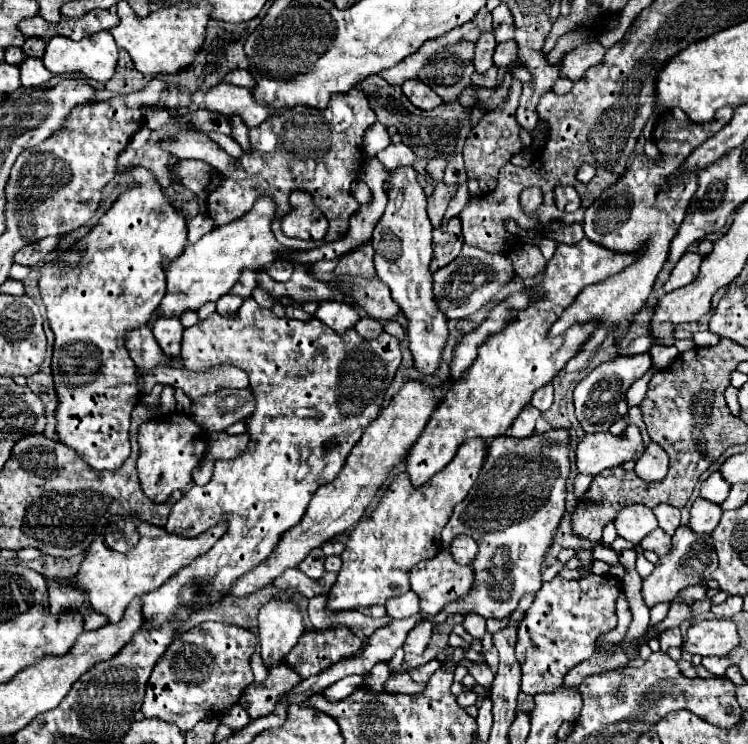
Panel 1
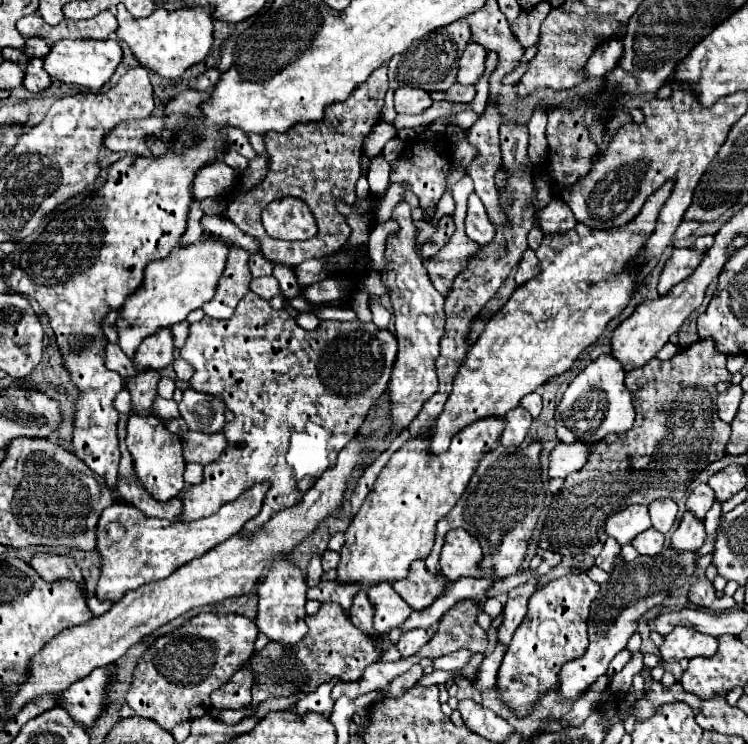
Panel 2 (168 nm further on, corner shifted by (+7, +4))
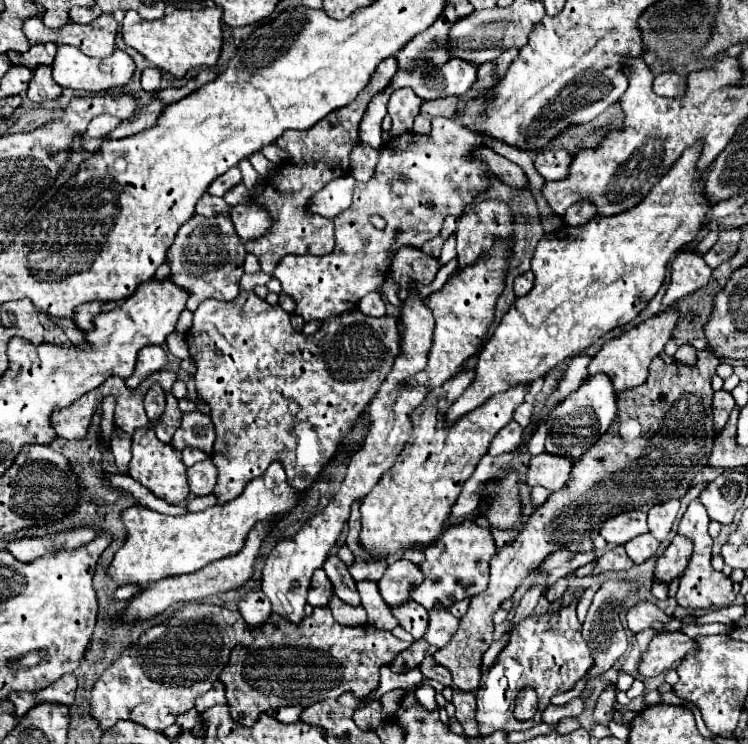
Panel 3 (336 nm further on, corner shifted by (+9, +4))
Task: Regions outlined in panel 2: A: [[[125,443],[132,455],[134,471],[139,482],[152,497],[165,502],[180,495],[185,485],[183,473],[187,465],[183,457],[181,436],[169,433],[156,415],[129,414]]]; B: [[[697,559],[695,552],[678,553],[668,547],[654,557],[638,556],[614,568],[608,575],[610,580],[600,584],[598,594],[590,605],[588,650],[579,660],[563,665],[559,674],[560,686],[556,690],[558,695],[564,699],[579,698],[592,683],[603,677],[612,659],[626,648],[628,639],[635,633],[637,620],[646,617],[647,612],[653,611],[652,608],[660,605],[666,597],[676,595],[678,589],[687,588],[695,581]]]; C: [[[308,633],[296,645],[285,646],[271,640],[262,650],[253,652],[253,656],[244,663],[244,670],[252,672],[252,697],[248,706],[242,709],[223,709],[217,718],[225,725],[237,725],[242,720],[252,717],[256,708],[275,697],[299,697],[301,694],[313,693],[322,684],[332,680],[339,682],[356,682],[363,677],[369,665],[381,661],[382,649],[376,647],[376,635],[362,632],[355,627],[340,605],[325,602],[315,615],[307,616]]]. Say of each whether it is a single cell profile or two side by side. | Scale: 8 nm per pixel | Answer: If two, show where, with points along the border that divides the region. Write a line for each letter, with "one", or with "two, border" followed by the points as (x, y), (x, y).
A: one
B: one
C: one

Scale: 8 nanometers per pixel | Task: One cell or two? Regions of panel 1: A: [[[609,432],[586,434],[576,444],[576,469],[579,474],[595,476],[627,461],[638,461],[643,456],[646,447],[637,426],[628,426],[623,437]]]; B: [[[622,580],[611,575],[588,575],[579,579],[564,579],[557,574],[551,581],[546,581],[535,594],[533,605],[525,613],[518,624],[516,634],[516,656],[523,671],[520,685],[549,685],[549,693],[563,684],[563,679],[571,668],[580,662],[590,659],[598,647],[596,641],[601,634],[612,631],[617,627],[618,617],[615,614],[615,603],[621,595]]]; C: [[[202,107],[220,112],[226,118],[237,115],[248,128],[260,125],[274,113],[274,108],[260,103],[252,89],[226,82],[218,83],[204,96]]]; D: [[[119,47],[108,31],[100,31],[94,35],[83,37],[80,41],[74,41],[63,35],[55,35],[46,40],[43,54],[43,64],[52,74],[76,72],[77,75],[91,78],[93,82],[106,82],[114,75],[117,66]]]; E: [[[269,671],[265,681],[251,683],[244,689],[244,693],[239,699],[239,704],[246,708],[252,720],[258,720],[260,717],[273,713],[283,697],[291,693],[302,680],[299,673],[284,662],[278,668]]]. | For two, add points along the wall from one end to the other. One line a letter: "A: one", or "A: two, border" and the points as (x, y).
A: one
B: one
C: one
D: one
E: one

